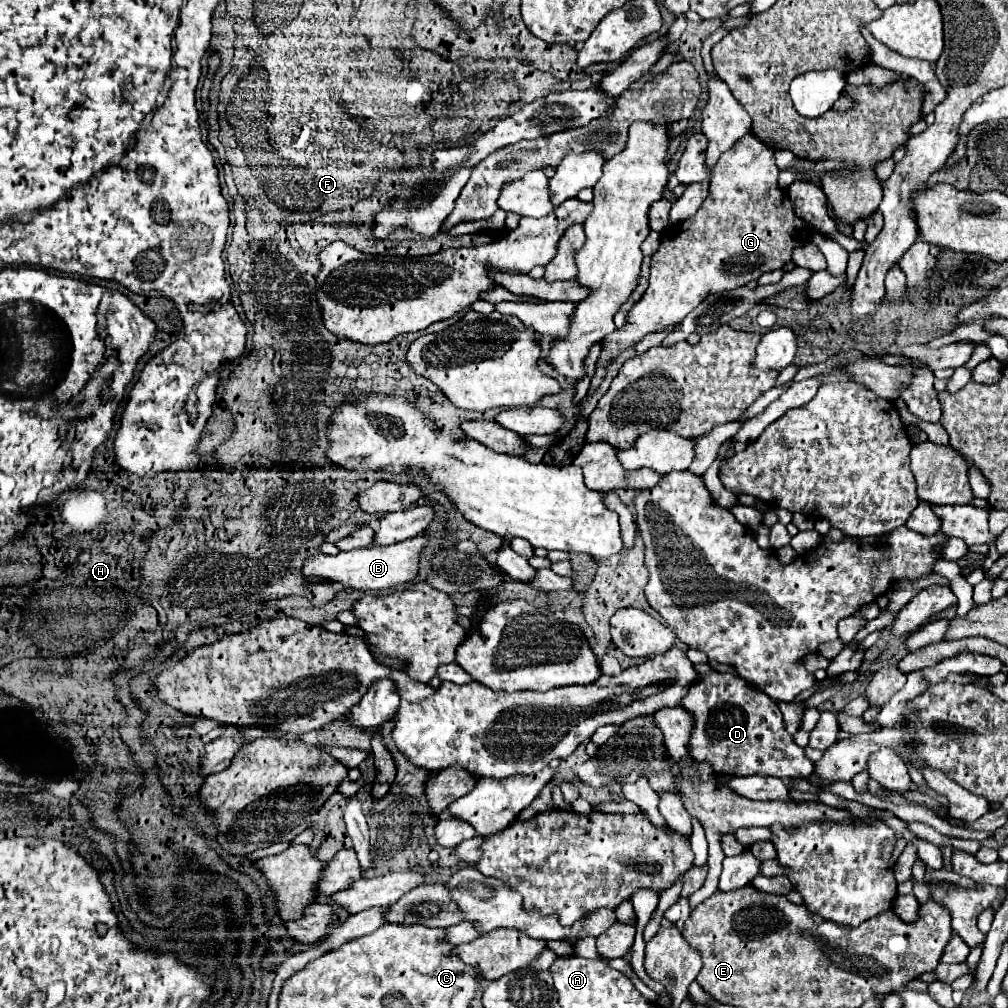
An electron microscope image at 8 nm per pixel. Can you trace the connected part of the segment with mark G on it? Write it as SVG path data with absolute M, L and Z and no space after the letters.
M748 133L736 141L728 153L722 153L702 207L684 223L662 231L662 243L652 255L650 285L642 299L630 309L628 323L604 339L598 369L590 393L604 377L604 365L620 349L638 343L646 333L660 331L680 323L692 313L708 293L720 293L758 281L766 271L782 269L792 261L792 251L810 243L806 223L794 213L788 195L778 185L780 170L775 164L774 149Z

